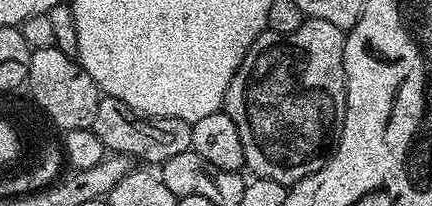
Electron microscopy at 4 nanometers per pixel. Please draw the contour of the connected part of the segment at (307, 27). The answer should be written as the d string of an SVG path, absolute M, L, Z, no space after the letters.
M304 18L301 29L297 29L297 33L285 33L282 35L281 33L266 30L257 37L257 41L253 41L253 45L249 49L247 56L241 61L233 81L229 81L227 96L223 99L223 107L227 115L237 125L237 133L241 136L241 145L245 149L243 161L246 170L248 172L252 171L250 173L252 176L261 179L272 179L278 183L290 185L309 177L313 173L317 173L317 169L321 169L327 164L327 160L331 158L339 142L339 134L343 132L345 109L347 108L347 78L345 77L345 65L343 64L344 38L344 28L329 25L329 21Z

